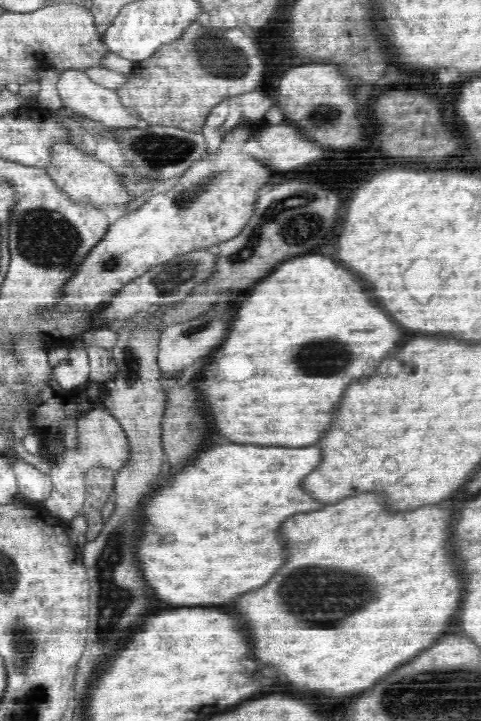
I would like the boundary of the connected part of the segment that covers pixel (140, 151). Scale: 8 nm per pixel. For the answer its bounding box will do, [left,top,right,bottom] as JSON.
[106,123,207,184]

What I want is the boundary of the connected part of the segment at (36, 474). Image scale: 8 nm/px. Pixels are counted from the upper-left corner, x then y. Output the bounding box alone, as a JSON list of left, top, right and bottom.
[6,456,52,501]

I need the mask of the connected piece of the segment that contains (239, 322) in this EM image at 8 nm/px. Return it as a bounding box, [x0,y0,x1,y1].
[200,254,404,446]

